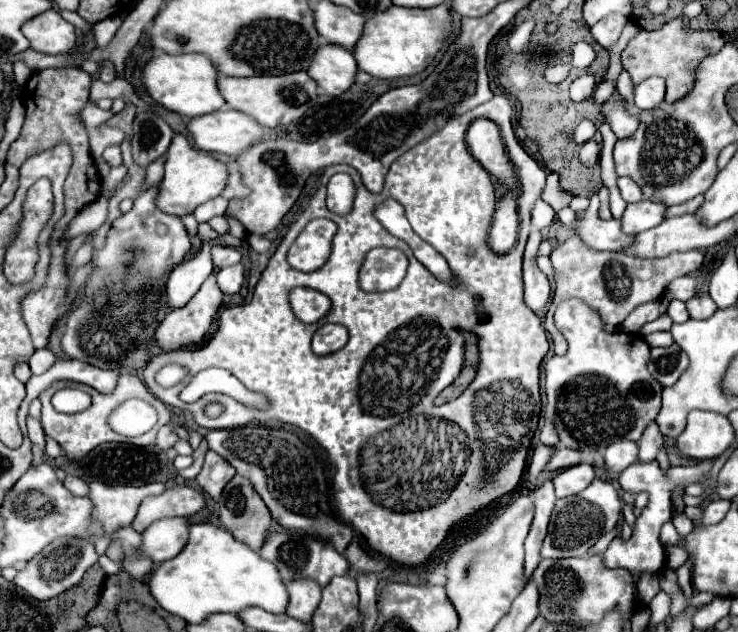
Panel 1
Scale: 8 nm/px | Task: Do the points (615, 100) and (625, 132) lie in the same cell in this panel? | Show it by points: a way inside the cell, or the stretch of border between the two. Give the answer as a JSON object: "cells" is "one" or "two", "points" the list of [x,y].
{"cells":"one","points":[[619,116]]}

